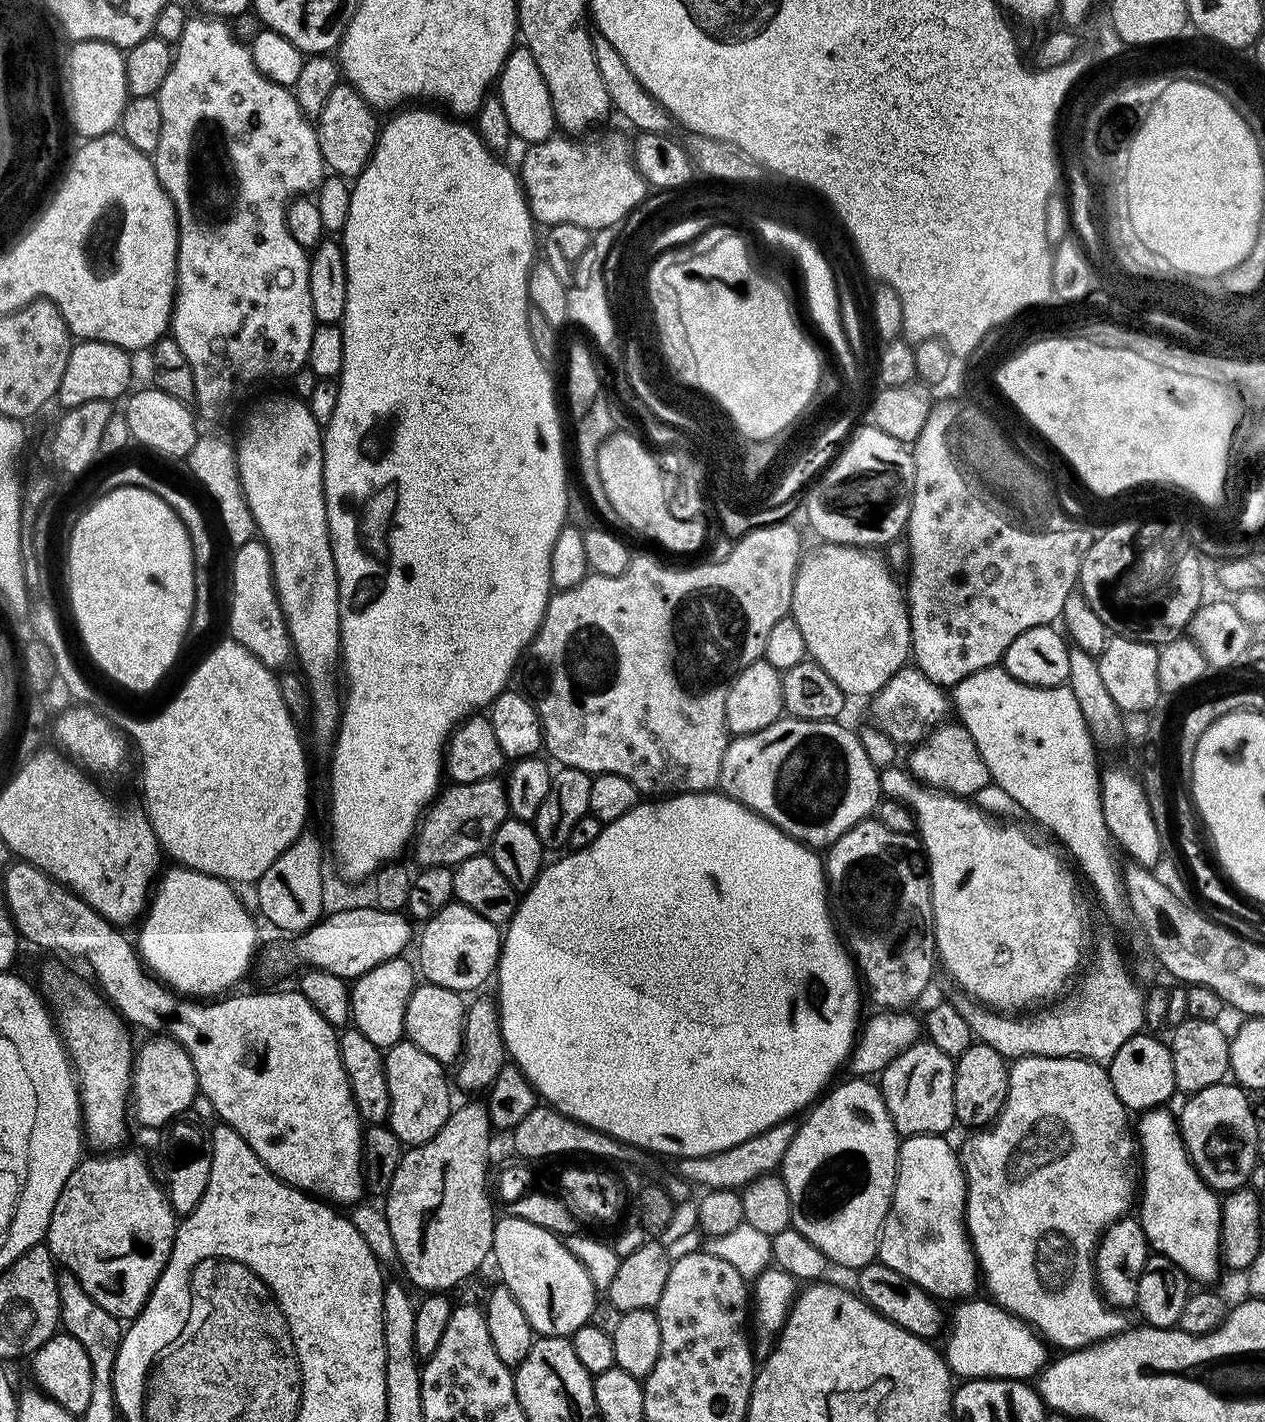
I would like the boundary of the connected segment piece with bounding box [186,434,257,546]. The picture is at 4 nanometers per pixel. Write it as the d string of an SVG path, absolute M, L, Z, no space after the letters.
M197 435L194 446L186 457L188 468L192 476L208 491L210 499L216 503L216 512L220 515L220 524L228 535L232 546L239 546L250 542L256 535L256 523L250 514L250 506L244 497L240 471L236 461L236 449L233 441L223 440L220 436Z

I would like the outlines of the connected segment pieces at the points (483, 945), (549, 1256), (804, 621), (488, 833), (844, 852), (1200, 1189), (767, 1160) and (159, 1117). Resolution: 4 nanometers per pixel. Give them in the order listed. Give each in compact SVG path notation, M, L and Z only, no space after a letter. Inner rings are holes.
M450 903L442 910L438 910L438 914L434 914L434 918L430 918L429 920L423 921L421 930L418 932L418 944L420 940L420 964L418 960L418 972L421 977L427 983L433 984L434 986L446 986L446 990L454 990L455 992L459 992L461 994L469 994L468 992L475 993L477 990L475 988L480 988L484 983L491 981L493 979L494 973L496 971L496 962L500 958L500 946L502 943L502 932L497 925L491 924L490 922L486 922L486 918L482 918L482 914L474 914L474 910L470 910L470 906L462 906L458 903Z
M501 1215L494 1226L494 1242L492 1243L492 1256L500 1267L500 1276L503 1287L518 1298L518 1306L526 1314L533 1333L540 1336L571 1337L572 1333L589 1323L592 1311L598 1299L594 1282L590 1282L590 1274L586 1274L582 1262L570 1254L567 1243L555 1232L546 1230L542 1226L534 1226L534 1222L526 1222L517 1216Z
M827 542L819 546L821 548L814 549L809 556L807 553L801 559L796 570L791 618L798 622L798 630L806 641L806 650L812 663L822 666L822 670L826 670L826 674L830 674L830 678L838 682L845 697L871 698L910 660L912 627L908 617L905 589L901 581L899 584L892 577L893 569L883 559L880 561L875 551Z
M493 778L469 784L452 784L445 787L436 799L424 809L410 841L410 856L412 852L412 856L417 860L420 868L452 868L466 862L466 858L474 858L487 853L492 836L498 830L498 826L502 826L502 822L509 819L509 816L508 789L499 779Z
M875 818L862 821L858 826L846 830L842 838L838 838L832 847L826 852L826 876L828 879L828 890L830 893L830 904L834 909L834 920L846 941L846 947L856 965L856 971L862 977L863 987L866 989L866 996L873 1000L880 1010L908 1010L913 1007L912 1003L923 994L932 980L932 971L937 971L938 957L936 954L936 934L932 930L932 887L928 881L928 865L922 851L922 845L911 832L898 834L890 830L886 825Z
M1149 1109L1136 1122L1140 1153L1138 1219L1157 1255L1170 1258L1195 1283L1212 1282L1222 1270L1221 1199L1197 1174L1180 1138L1179 1123L1168 1110Z
M795 1119L783 1120L770 1130L758 1134L754 1138L746 1138L738 1146L730 1146L726 1150L718 1150L709 1156L685 1156L675 1161L675 1175L687 1180L689 1185L705 1184L704 1188L743 1190L758 1178L771 1176L783 1165L786 1150L790 1150L790 1142L794 1142L798 1124Z
M156 1034L135 1053L132 1066L130 1116L144 1128L160 1128L185 1115L197 1103L200 1087L194 1062L182 1045L167 1034Z

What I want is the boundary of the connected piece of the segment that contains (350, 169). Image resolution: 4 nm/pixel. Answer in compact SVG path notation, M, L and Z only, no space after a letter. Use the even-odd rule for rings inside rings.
M341 82L330 90L322 110L314 118L318 150L322 150L324 167L329 173L337 172L340 176L355 178L370 162L372 152L376 149L378 135L377 113L372 105L367 104L358 94L358 90L347 82Z

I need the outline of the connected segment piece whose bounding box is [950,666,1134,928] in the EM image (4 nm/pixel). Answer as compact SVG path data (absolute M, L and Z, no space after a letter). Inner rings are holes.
M997 666L978 670L970 674L970 678L962 678L962 682L951 689L950 700L954 705L955 715L956 712L960 715L957 716L959 723L974 738L978 754L982 754L982 762L986 762L991 783L1006 790L1006 794L1014 798L1021 813L1025 812L1030 819L1037 820L1053 836L1049 837L1071 857L1082 876L1084 871L1083 879L1092 883L1105 914L1120 928L1133 927L1132 907L1124 889L1124 873L1121 865L1116 865L1116 856L1112 853L1114 841L1103 821L1100 797L1102 768L1096 765L1098 748L1070 688L1043 688L1023 684L1015 680L1003 666Z

